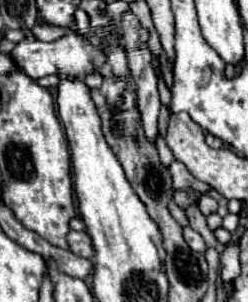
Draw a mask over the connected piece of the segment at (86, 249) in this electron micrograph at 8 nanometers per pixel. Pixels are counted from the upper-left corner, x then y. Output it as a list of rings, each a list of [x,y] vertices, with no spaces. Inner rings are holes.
[[[71,230],[69,236],[67,236],[67,242],[69,242],[71,252],[75,252],[79,256],[85,256],[85,258],[93,258],[93,242],[91,242],[87,232]]]

